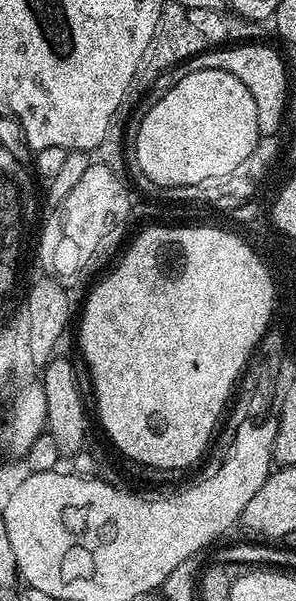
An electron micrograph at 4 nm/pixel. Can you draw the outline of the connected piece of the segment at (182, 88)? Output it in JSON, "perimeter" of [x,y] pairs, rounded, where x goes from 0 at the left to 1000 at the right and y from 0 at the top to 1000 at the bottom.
{"perimeter":[[[689,115],[605,131],[551,165],[520,168],[510,185],[470,211],[463,235],[466,273],[483,288],[530,308],[598,313],[608,308],[689,309],[689,301],[743,303],[818,280],[841,266],[875,230],[868,180],[848,151],[767,118]]]}

